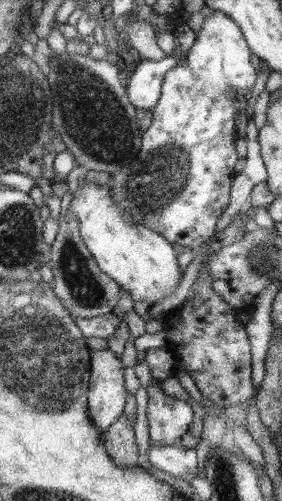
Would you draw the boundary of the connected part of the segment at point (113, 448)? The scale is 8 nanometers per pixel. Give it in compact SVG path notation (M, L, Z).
M125 416L119 417L103 435L105 449L111 460L115 462L115 466L119 468L137 466L139 453L135 444L133 426L133 420L127 420Z

